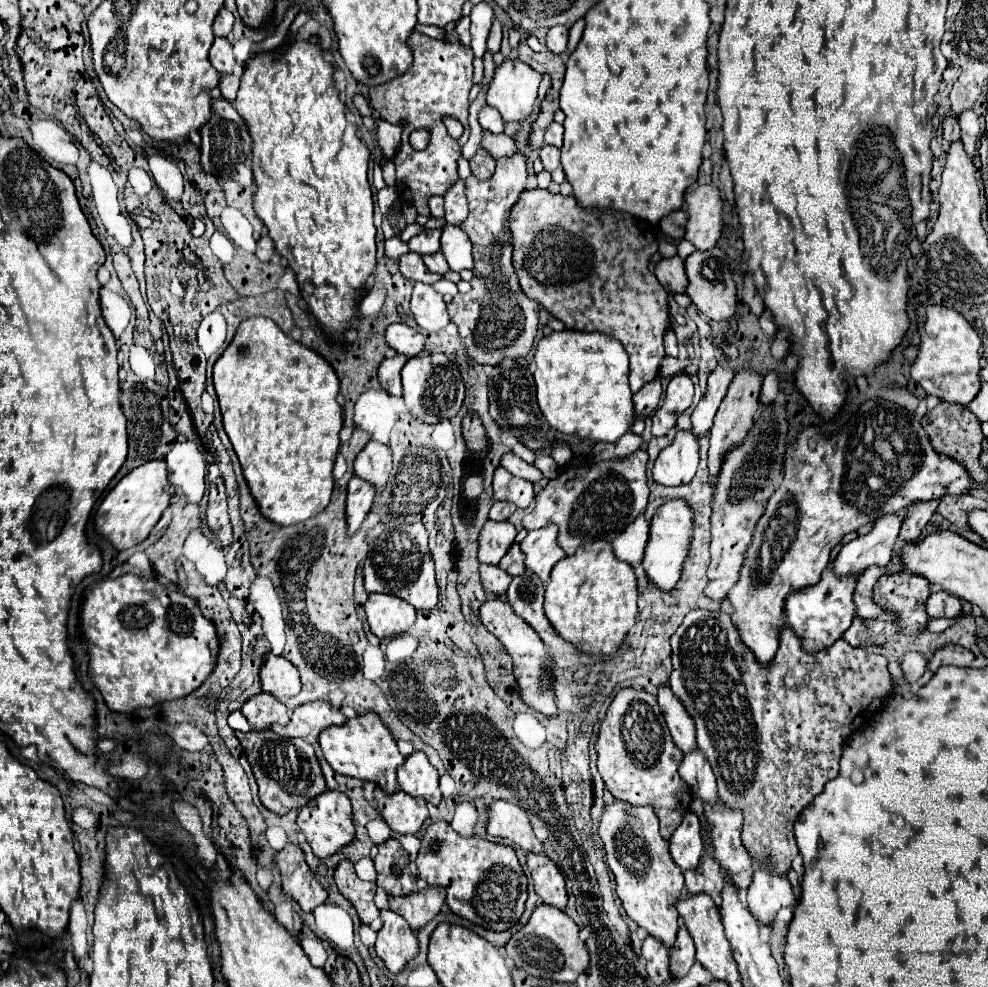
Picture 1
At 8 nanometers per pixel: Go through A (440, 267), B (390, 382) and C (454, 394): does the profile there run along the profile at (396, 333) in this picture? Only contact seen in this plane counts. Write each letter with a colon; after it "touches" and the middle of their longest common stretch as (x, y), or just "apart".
A: apart
B: touches (402, 354)
C: touches (416, 355)

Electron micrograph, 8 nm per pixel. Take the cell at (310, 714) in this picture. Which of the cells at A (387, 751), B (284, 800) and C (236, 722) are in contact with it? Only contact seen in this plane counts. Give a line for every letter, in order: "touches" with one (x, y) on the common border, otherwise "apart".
A: touches (330, 726)
B: touches (287, 736)
C: apart

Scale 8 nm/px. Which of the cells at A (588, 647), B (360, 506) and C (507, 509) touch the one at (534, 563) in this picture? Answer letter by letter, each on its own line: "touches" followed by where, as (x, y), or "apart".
A: touches (553, 567)
B: apart
C: apart

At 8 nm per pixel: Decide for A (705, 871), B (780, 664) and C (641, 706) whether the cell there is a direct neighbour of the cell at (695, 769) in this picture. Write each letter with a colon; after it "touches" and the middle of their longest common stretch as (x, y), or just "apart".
A: touches (698, 797)
B: touches (712, 769)
C: touches (682, 776)

